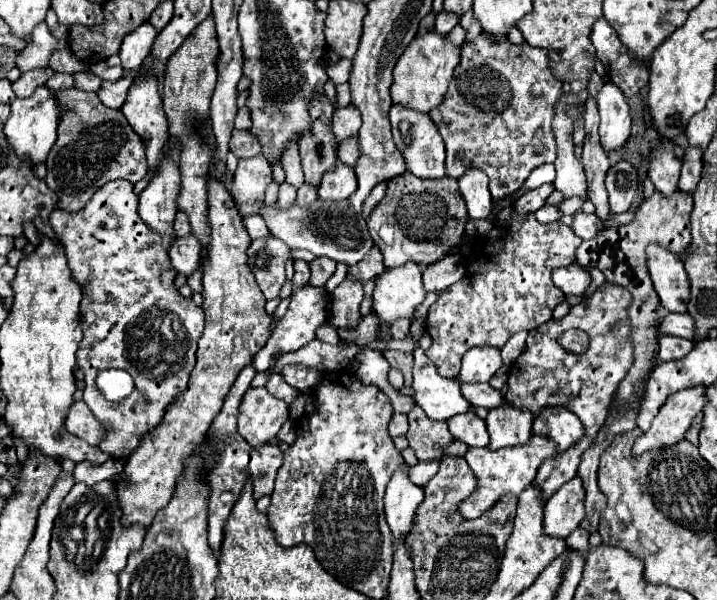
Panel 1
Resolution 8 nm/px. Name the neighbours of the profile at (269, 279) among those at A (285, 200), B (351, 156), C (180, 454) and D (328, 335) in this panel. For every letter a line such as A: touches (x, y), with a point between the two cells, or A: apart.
A: apart
B: apart
C: touches (253, 273)
D: apart

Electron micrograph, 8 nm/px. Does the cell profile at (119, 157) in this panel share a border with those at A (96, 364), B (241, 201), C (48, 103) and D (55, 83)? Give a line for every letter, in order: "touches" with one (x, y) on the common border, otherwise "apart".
A: touches (93, 194)
B: apart
C: touches (57, 124)
D: touches (63, 89)

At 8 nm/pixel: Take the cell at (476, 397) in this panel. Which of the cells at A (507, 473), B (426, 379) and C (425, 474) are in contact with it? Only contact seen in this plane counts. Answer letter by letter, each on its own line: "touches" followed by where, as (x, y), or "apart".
A: apart
B: touches (463, 396)
C: apart

